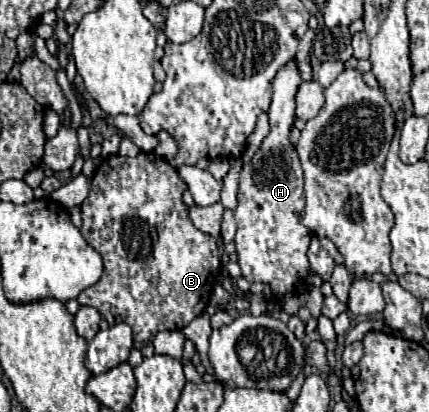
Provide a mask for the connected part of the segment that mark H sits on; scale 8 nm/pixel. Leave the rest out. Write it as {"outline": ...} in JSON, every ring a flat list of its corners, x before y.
{"outline":[[292,58,276,74,272,86,270,134,264,138,260,150,254,154,252,162,240,172,238,208,236,218,236,252,242,276,248,282,264,282,272,288,278,300,286,292,298,292,300,284,308,274,306,250,310,244,310,230,302,224,304,216,304,190,302,190,302,168,296,150,292,148,288,134,294,122,296,92,302,84,302,72,298,60]]}

